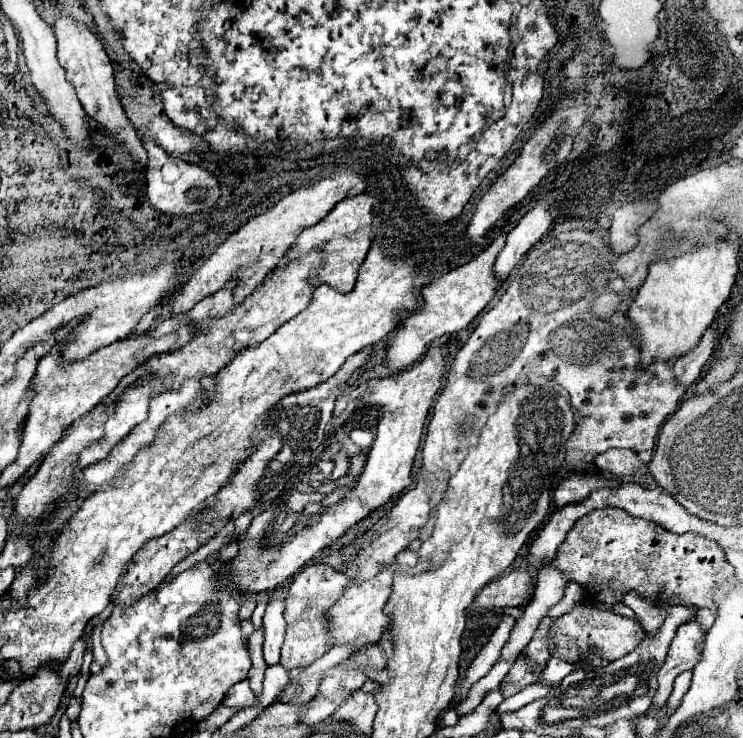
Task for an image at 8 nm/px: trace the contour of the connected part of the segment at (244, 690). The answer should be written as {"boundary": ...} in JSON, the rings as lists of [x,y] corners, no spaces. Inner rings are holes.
{"boundary":[[[242,680],[242,682],[234,684],[234,686],[228,690],[228,694],[226,694],[226,698],[222,700],[222,704],[224,704],[224,706],[230,706],[230,708],[236,708],[236,710],[246,710],[246,708],[252,708],[252,706],[258,704],[258,696],[250,690],[248,682]]]}

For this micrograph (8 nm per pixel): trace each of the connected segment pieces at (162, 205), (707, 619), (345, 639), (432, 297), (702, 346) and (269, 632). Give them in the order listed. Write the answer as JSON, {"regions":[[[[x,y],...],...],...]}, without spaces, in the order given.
{"regions":[[[[144,140],[144,148],[148,150],[148,172],[146,172],[146,196],[152,204],[152,208],[174,214],[174,216],[186,216],[200,210],[212,210],[216,208],[216,200],[220,196],[216,178],[206,172],[200,166],[188,164],[180,158],[168,156],[158,144],[152,140]]],[[[703,608],[696,613],[695,620],[704,628],[704,634],[712,627],[715,622],[715,616],[710,610]]],[[[406,548],[402,550],[396,560],[388,566],[382,566],[380,572],[372,578],[366,578],[362,582],[352,582],[348,584],[348,590],[344,590],[344,596],[328,610],[328,618],[330,618],[330,630],[336,638],[334,644],[348,644],[348,642],[354,642],[356,644],[356,650],[364,648],[368,642],[374,642],[384,630],[386,626],[390,624],[390,616],[384,612],[384,606],[392,594],[392,578],[394,578],[394,572],[400,570],[400,568],[412,568],[420,562],[420,556],[418,552]]],[[[502,234],[480,256],[476,256],[468,264],[458,266],[458,268],[450,270],[448,274],[444,274],[442,278],[424,286],[422,310],[416,314],[410,314],[402,322],[400,330],[390,340],[390,348],[388,348],[390,368],[406,368],[408,366],[406,362],[418,362],[424,356],[424,352],[428,350],[428,344],[432,340],[440,338],[442,334],[452,334],[452,332],[466,328],[476,318],[476,314],[480,314],[484,310],[484,306],[494,298],[494,294],[500,286],[500,280],[494,274],[494,260],[496,260],[498,252],[504,248],[504,242],[506,242],[506,236]]],[[[712,322],[710,328],[702,334],[698,346],[692,348],[688,354],[676,358],[676,362],[674,362],[676,380],[680,380],[680,382],[684,382],[688,386],[688,384],[692,384],[700,376],[702,366],[710,360],[710,356],[714,352],[714,334],[716,334],[716,328],[718,328],[718,324]]],[[[272,598],[266,606],[266,614],[262,618],[264,622],[264,660],[266,664],[276,664],[280,660],[280,646],[284,642],[284,630],[286,630],[286,620],[284,620],[284,600],[282,598]]]]}

